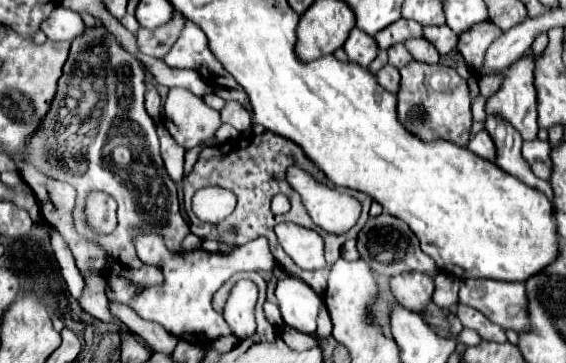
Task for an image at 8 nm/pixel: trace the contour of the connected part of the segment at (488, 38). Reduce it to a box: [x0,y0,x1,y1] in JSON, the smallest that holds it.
[459,22,501,72]

